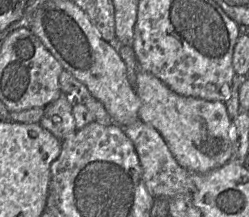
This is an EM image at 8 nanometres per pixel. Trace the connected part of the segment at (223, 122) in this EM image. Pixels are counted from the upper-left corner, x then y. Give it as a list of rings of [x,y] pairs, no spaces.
[[[138,67],[139,118],[163,137],[178,164],[192,174],[205,174],[233,159],[232,120],[225,102],[178,95],[157,77]]]

